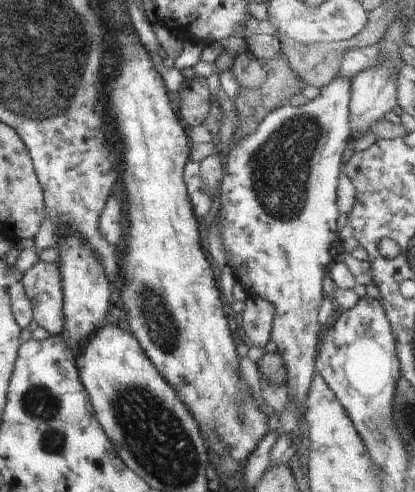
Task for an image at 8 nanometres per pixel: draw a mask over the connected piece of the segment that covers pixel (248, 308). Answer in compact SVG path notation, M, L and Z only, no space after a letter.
M248 297L242 313L242 326L253 345L264 348L271 340L275 306L260 297Z

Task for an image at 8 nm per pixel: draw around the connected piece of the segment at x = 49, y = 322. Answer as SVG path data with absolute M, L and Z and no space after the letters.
M41 259L26 269L21 280L33 308L33 319L51 335L62 335L63 313L62 277L58 266Z

